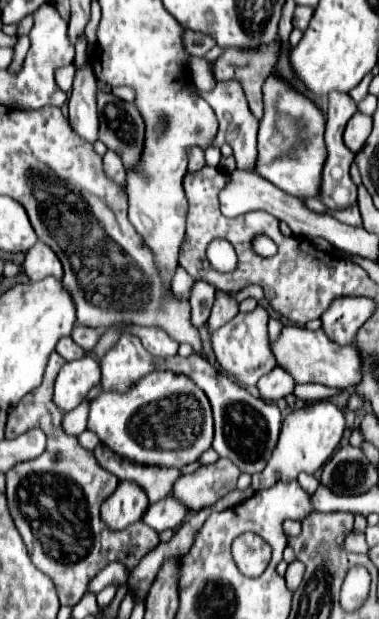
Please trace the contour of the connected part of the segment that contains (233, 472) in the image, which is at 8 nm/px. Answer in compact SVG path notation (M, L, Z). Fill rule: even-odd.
M219 458L215 464L201 466L197 472L181 476L171 494L187 504L189 510L201 510L235 490L239 476L241 470L231 460Z

